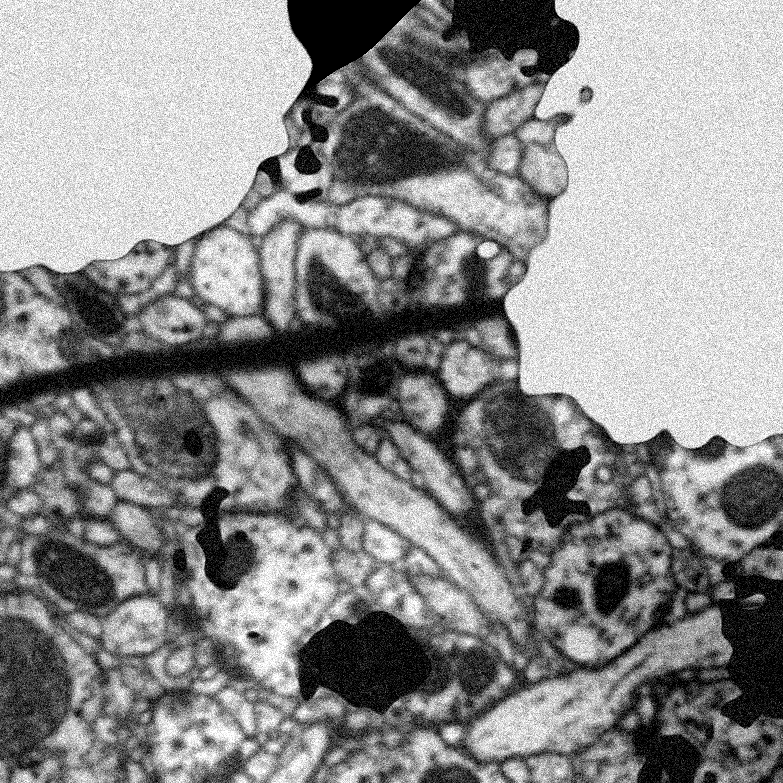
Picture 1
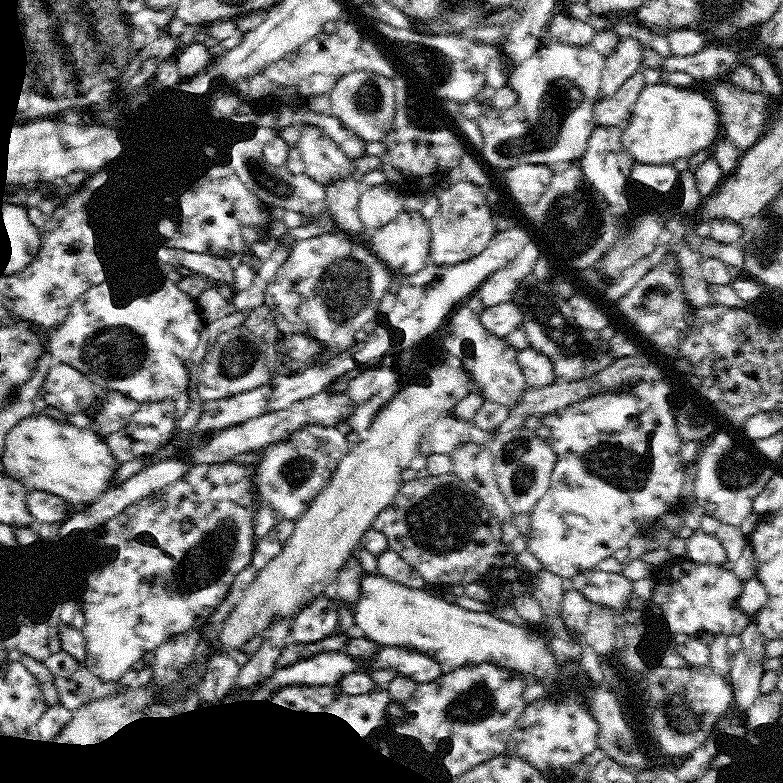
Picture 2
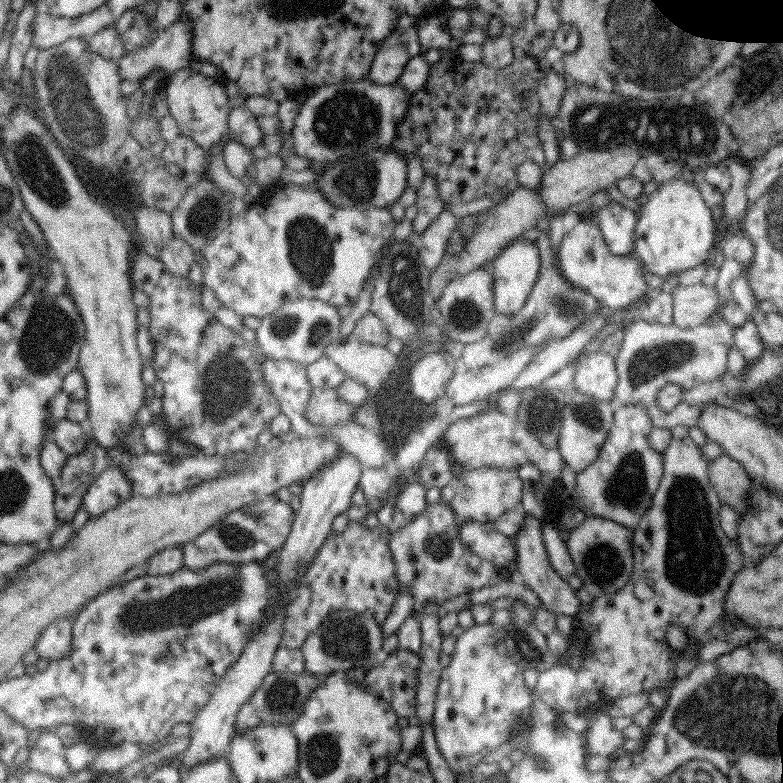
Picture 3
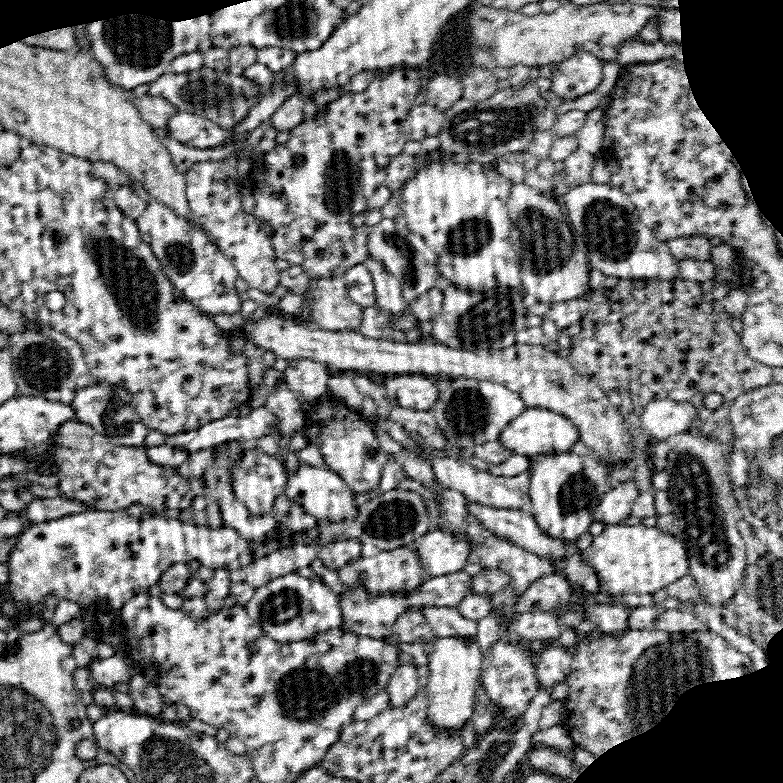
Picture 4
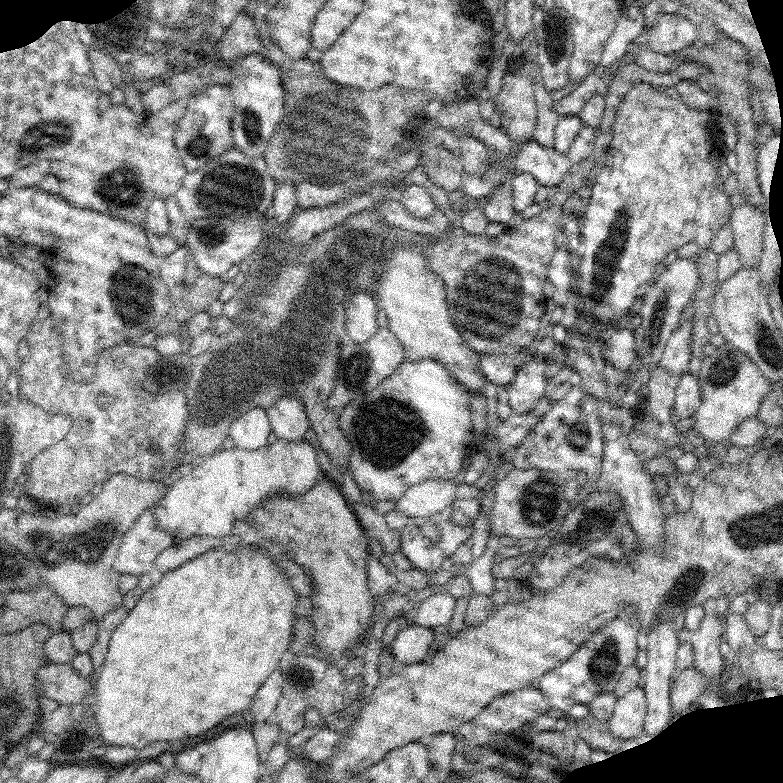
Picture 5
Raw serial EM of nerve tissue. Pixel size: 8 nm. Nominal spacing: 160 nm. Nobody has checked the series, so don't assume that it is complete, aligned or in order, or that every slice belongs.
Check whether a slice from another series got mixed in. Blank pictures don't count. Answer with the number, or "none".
5

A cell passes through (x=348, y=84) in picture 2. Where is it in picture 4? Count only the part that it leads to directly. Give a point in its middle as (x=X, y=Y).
(x=280, y=607)

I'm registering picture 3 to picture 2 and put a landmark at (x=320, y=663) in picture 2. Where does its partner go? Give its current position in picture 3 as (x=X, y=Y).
(x=64, y=491)

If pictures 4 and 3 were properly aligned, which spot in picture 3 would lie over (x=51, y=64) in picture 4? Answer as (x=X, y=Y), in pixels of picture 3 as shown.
(x=3, y=583)

